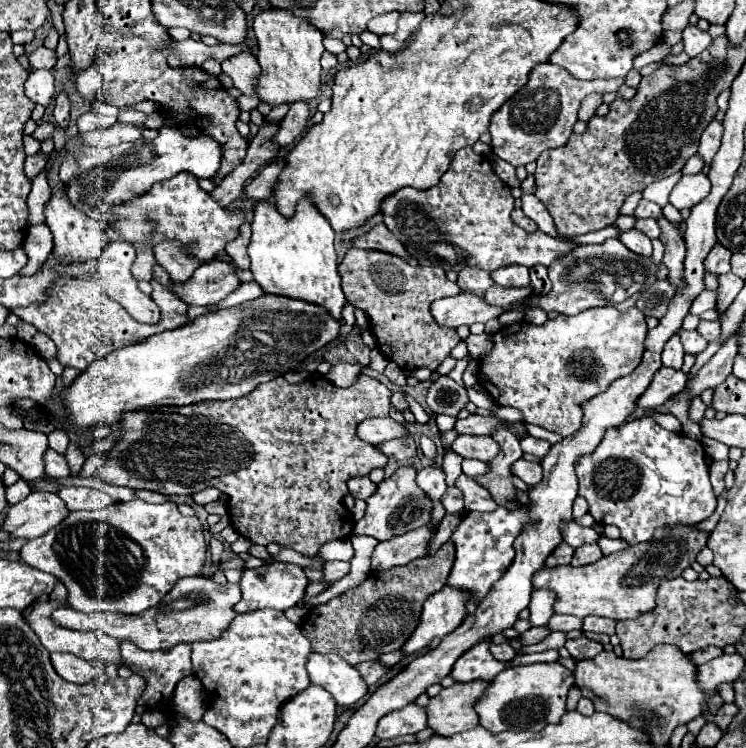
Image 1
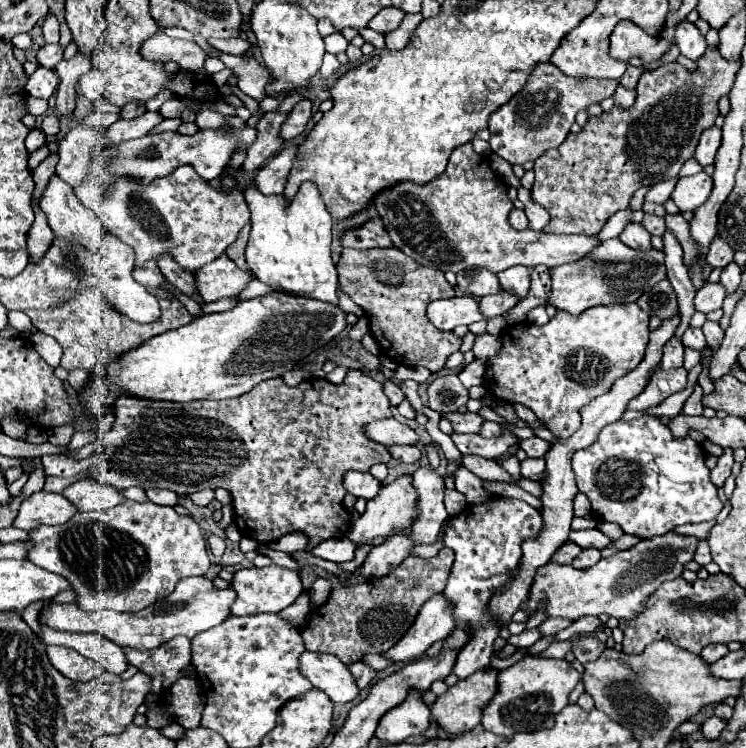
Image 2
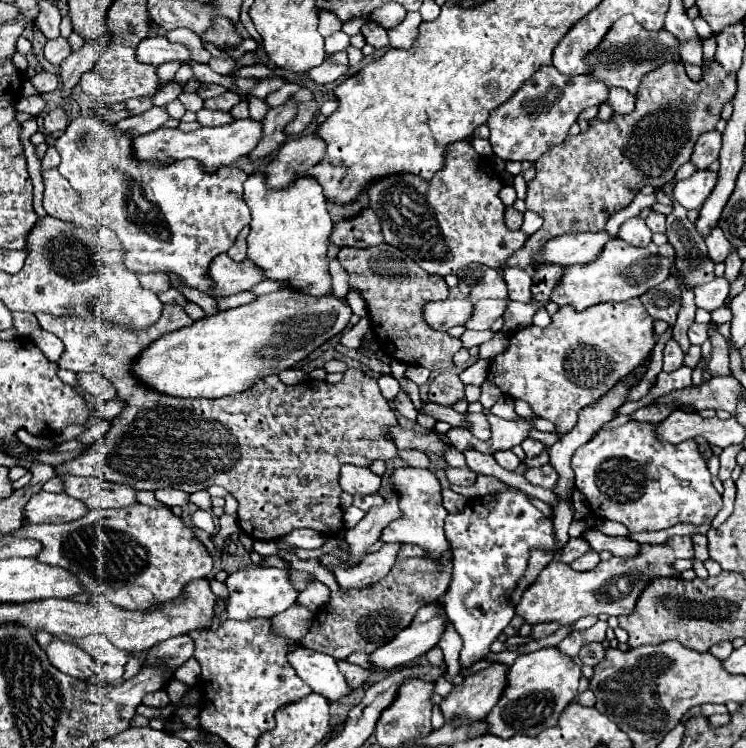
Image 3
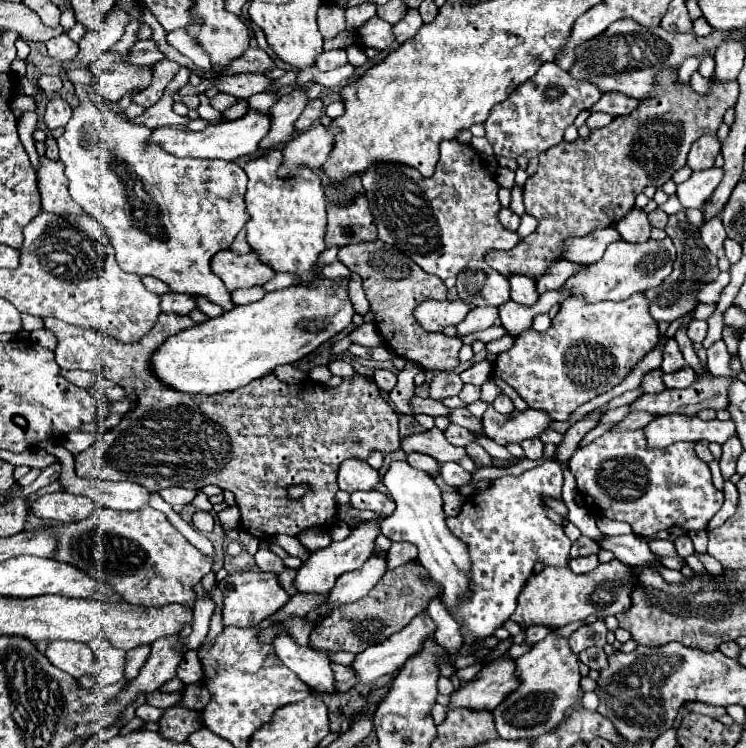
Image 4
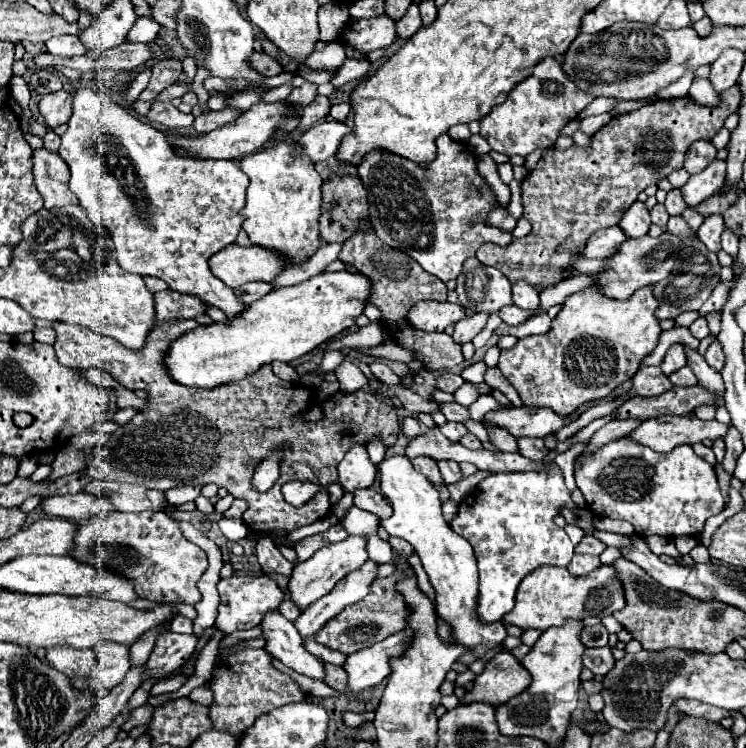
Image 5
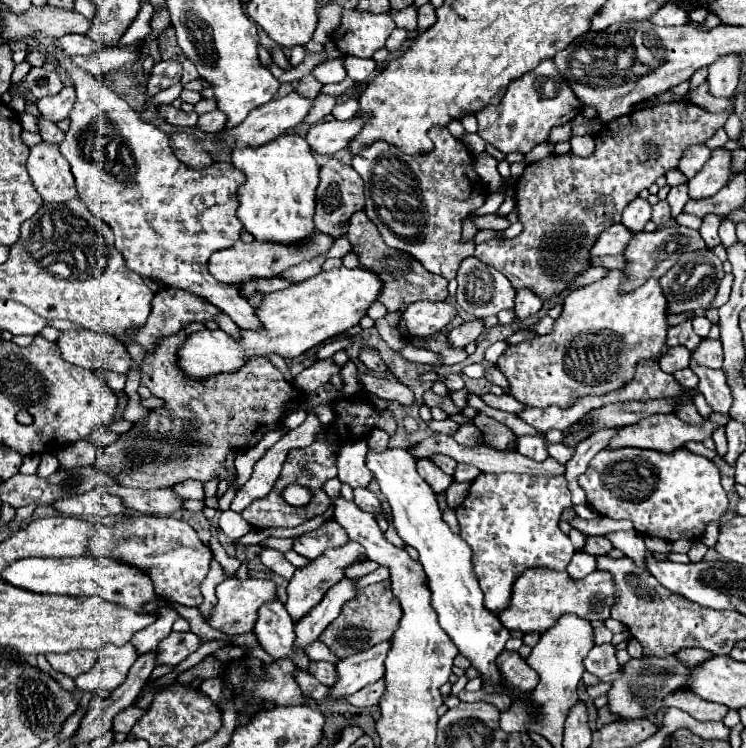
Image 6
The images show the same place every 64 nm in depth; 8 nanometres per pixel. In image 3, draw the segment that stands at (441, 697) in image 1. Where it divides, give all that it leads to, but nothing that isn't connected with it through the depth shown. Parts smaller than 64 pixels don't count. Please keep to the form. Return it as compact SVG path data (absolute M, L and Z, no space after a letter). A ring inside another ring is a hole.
M496 662L486 670L468 676L464 684L454 686L440 704L444 718L450 720L452 716L462 716L464 722L482 720L504 694L508 668L508 664Z

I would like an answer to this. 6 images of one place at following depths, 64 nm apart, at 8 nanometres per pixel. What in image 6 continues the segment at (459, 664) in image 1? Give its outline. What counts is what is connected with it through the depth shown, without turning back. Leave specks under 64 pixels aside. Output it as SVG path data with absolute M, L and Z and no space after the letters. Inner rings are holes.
M482 472L472 482L464 502L456 508L456 518L462 528L462 532L460 532L462 540L472 548L472 570L478 576L480 588L484 592L484 604L488 606L488 610L496 610L494 614L498 614L500 610L506 608L506 604L510 600L512 582L526 568L546 566L548 570L562 572L568 566L568 562L572 560L572 554L574 554L574 546L572 546L570 538L558 528L560 514L566 508L572 508L579 517L586 520L594 519L599 515L588 504L574 505L570 502L570 492L566 488L564 476L532 478L526 474L484 474Z

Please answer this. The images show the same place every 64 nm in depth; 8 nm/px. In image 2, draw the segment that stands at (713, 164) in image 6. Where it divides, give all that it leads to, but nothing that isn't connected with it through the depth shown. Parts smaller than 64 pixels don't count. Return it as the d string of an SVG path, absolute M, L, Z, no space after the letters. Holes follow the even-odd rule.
M702 170L698 174L694 174L694 176L680 178L674 192L672 192L672 200L676 202L676 206L682 212L696 210L698 206L702 206L706 202L710 192L712 192L712 176L708 176Z

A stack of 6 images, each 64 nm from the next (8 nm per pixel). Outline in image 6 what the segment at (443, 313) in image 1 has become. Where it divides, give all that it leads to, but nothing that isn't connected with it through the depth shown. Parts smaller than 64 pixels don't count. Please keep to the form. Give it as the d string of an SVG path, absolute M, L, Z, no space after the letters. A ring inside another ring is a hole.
M414 302L406 308L398 322L398 332L404 338L432 336L440 332L458 310L448 302Z

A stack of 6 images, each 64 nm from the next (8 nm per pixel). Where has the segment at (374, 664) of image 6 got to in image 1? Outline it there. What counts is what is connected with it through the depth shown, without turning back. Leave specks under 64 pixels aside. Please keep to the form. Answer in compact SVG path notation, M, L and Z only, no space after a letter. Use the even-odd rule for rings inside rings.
M444 586L440 592L432 594L424 602L420 624L408 638L408 644L400 648L400 652L404 652L404 656L412 656L424 650L434 638L448 636L464 620L466 600L468 600L466 592L460 592L450 586Z

